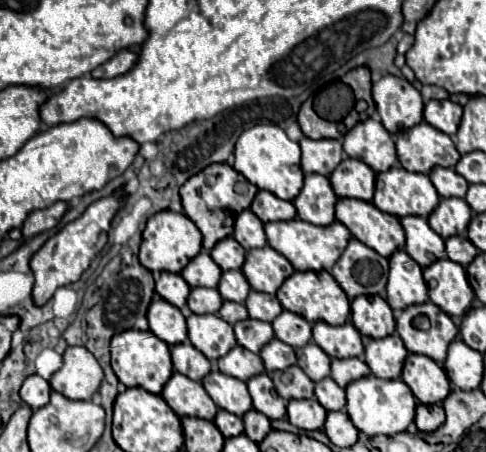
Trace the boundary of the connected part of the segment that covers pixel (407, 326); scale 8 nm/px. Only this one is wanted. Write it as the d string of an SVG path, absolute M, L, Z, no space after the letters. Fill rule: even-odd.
M425 302L425 304L405 308L397 316L397 332L403 338L409 352L429 356L437 364L443 364L449 344L457 338L457 326L433 302ZM419 314L429 318L429 322L431 322L429 330L419 330L413 324L413 320Z

